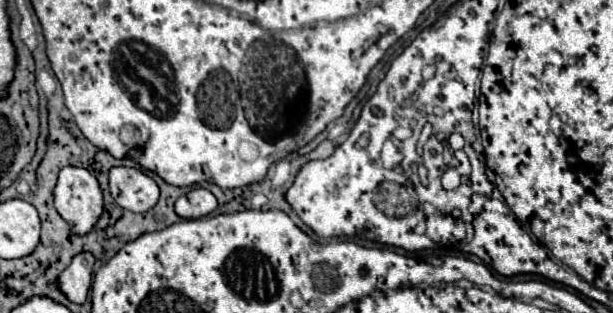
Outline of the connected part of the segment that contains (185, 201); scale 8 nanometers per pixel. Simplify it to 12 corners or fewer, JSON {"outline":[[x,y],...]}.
{"outline":[[207,188],[183,194],[175,210],[187,210],[187,218],[211,214],[217,198]]}

